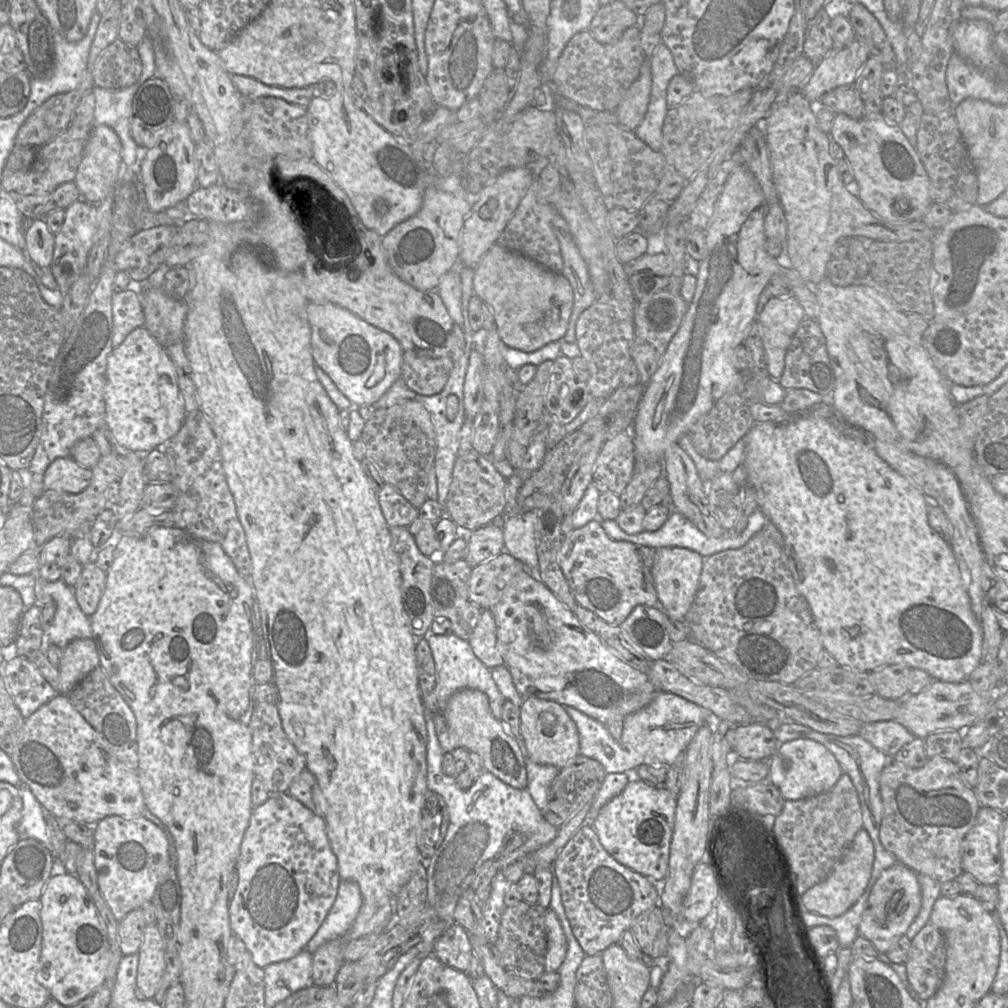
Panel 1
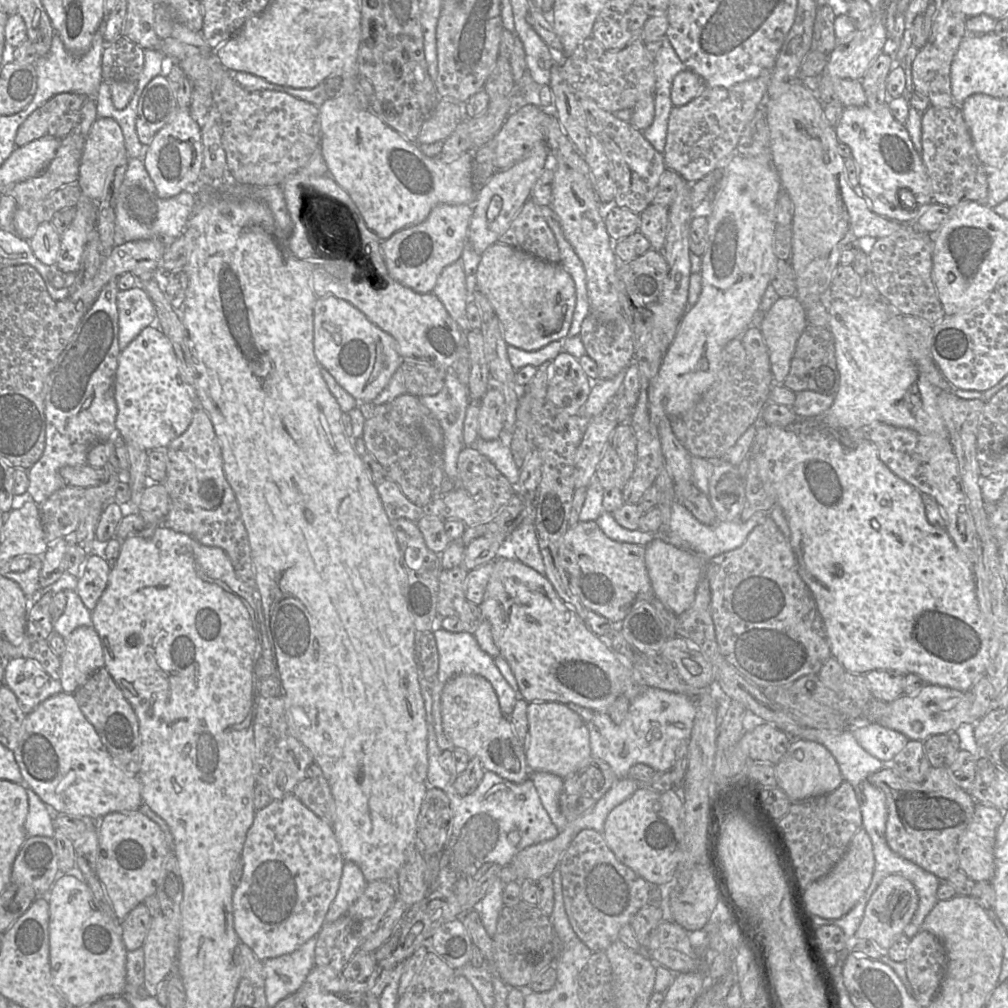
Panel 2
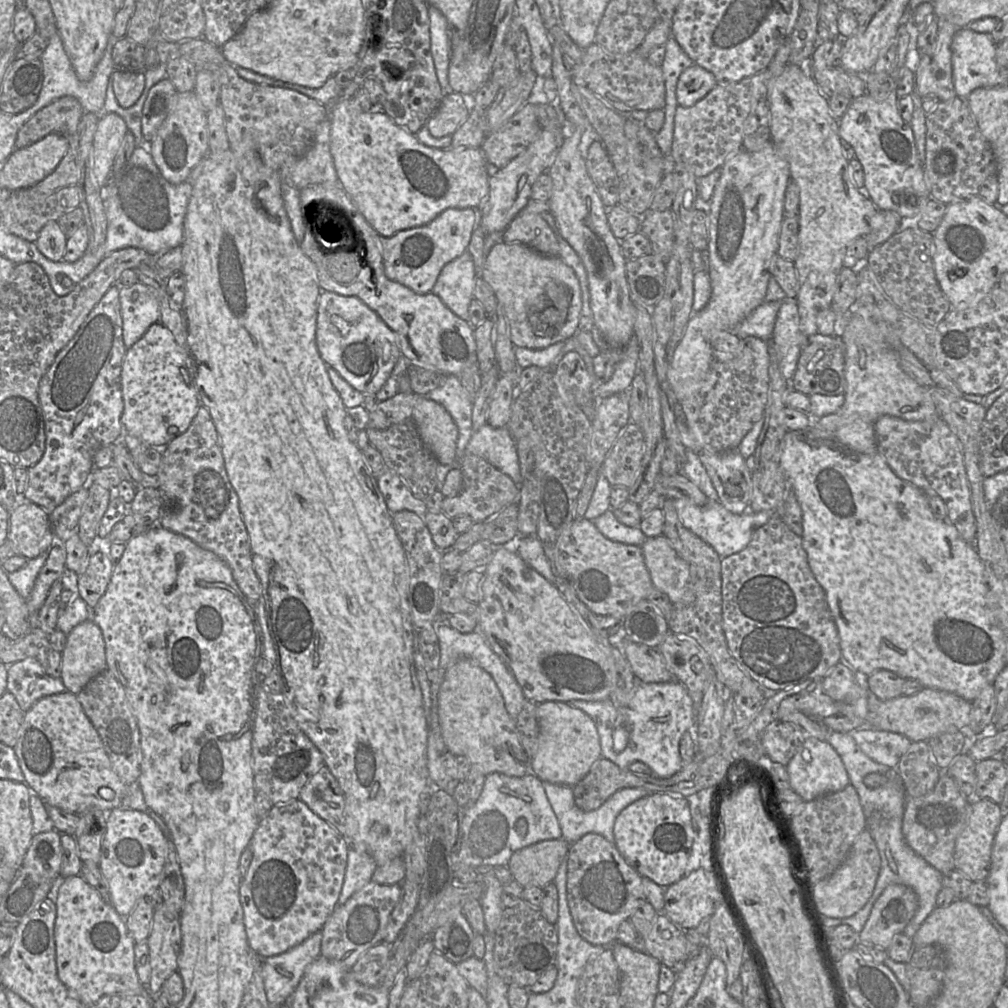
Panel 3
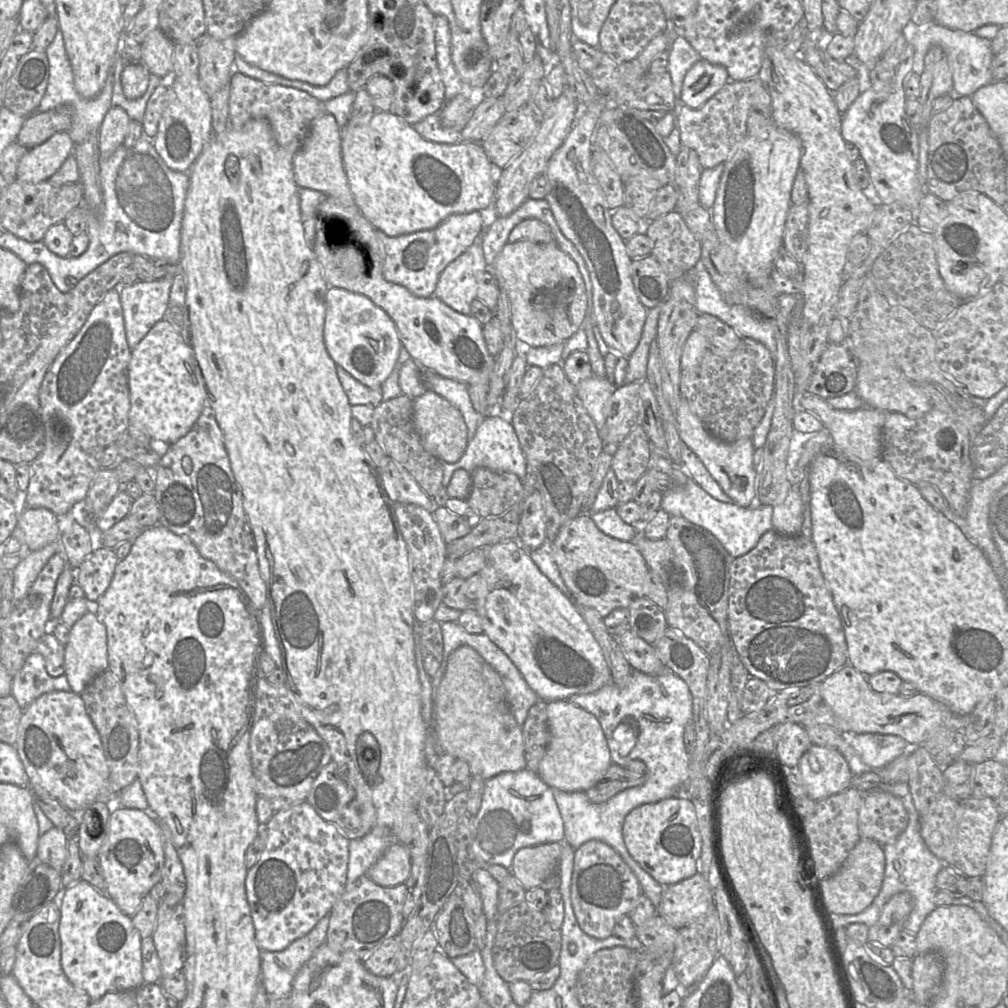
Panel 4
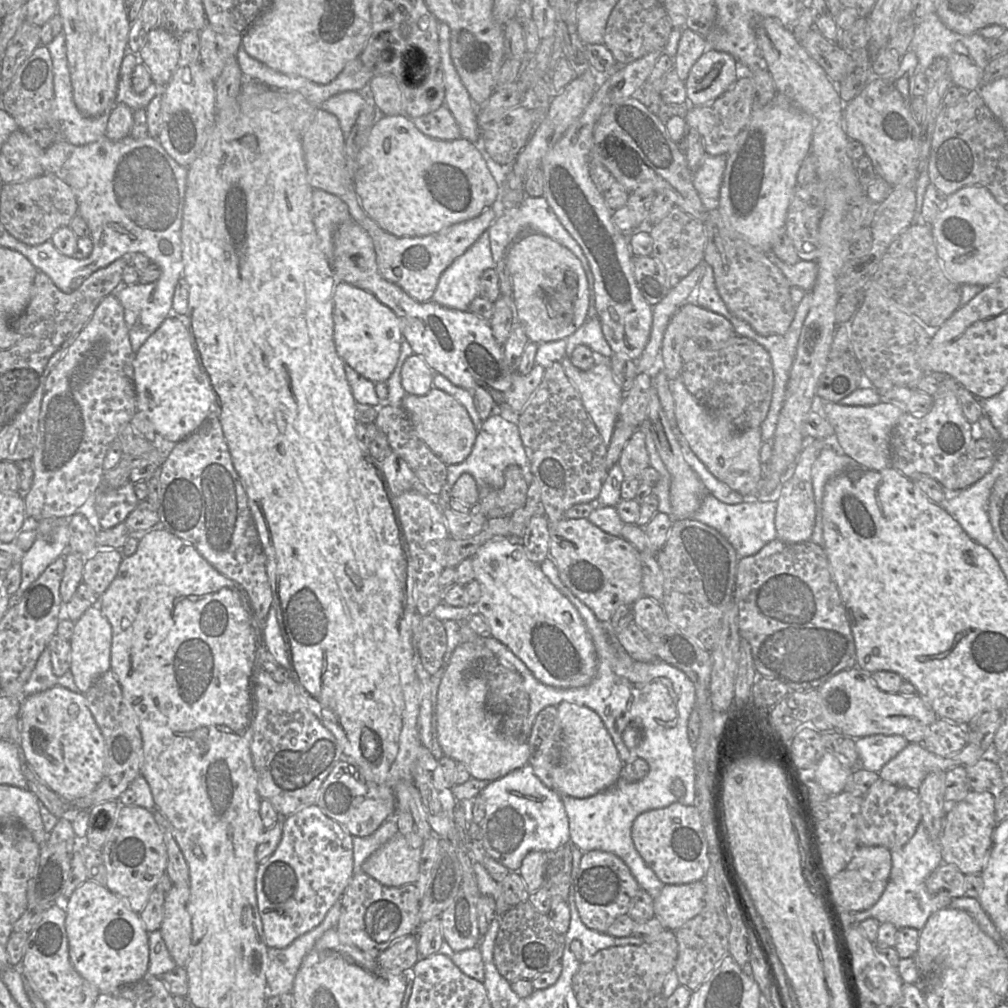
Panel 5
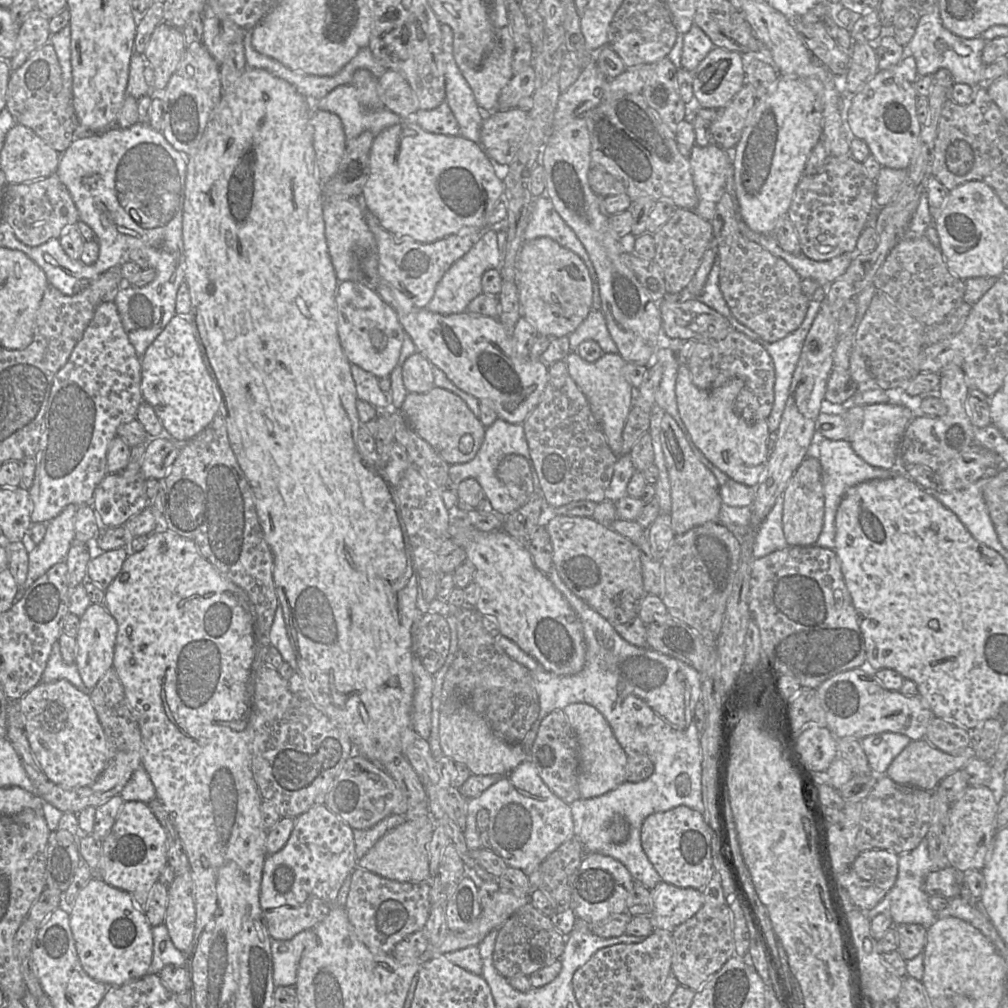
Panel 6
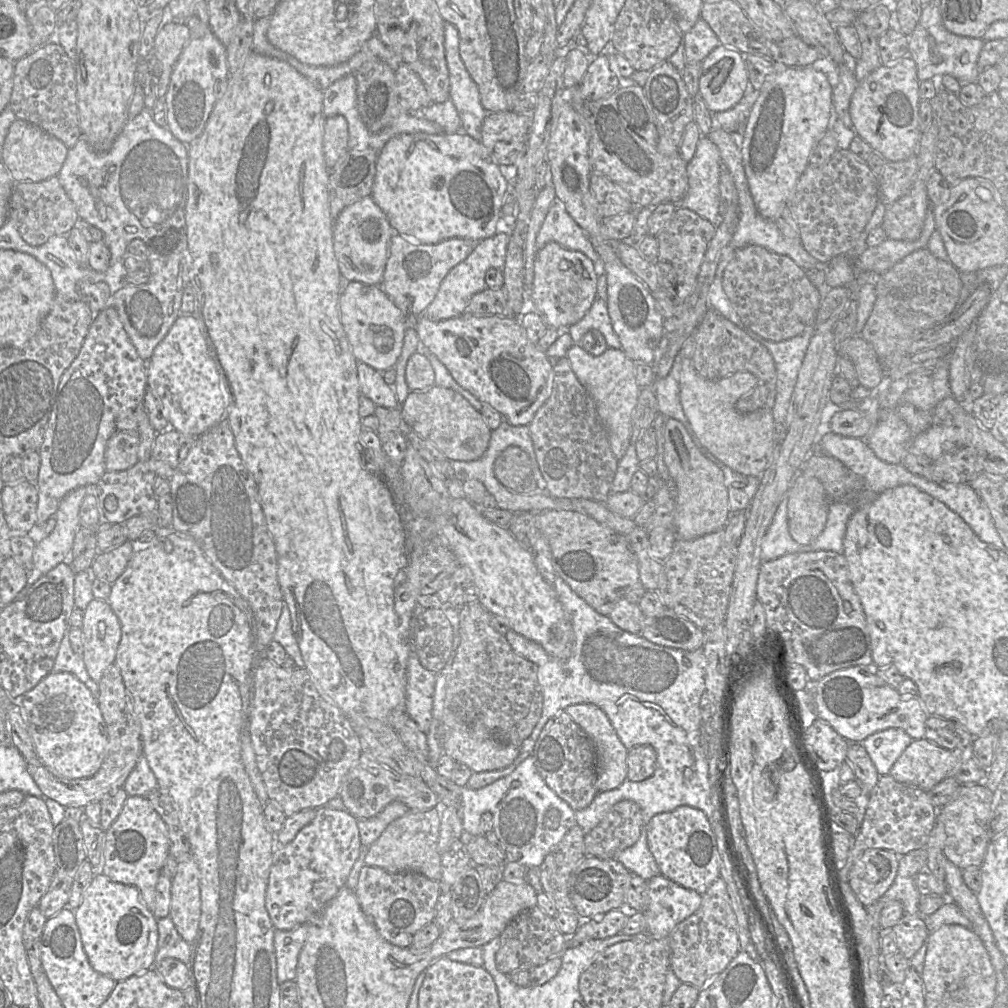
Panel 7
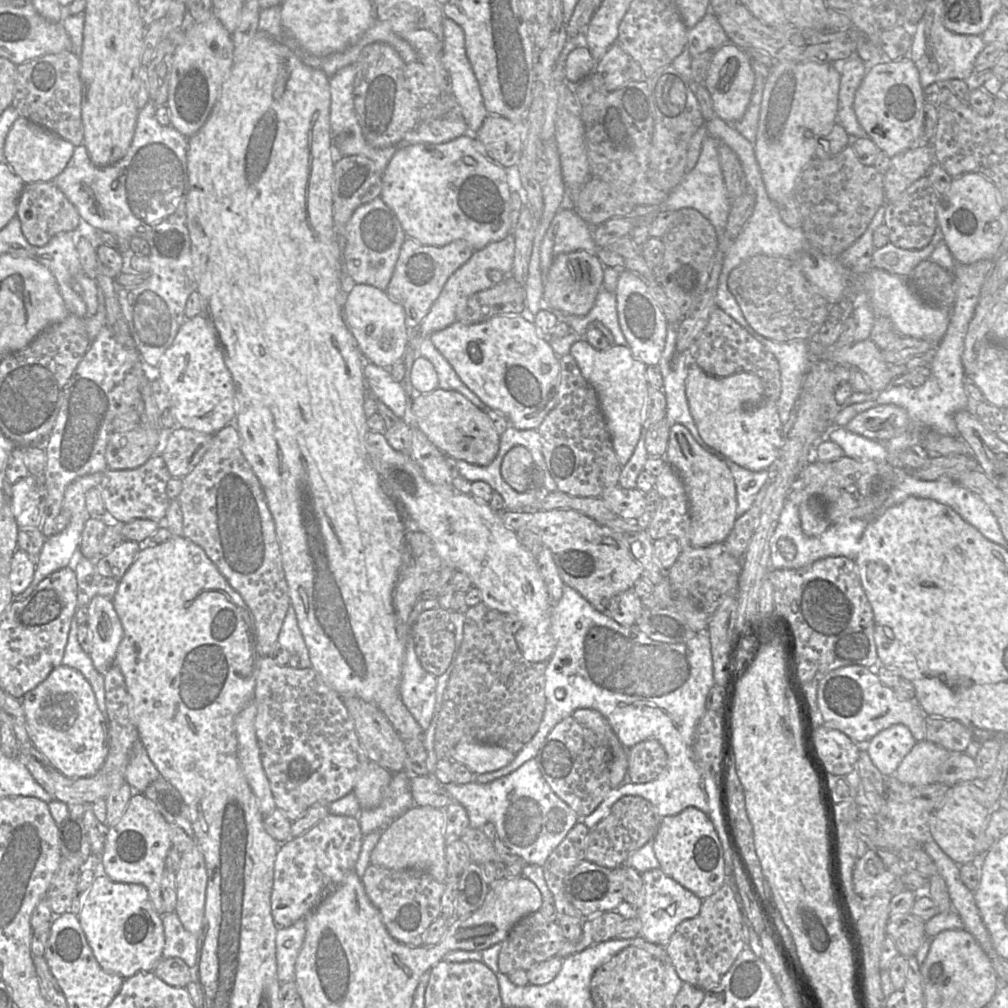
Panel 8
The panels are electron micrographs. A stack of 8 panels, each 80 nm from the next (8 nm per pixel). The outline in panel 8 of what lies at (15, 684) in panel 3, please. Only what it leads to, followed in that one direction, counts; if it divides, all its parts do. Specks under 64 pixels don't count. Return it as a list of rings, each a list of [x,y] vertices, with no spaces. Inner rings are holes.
[[[73,617],[62,665],[74,668],[84,675],[93,688],[100,711],[106,717],[104,674],[96,670],[91,657],[80,646],[77,638],[78,627],[79,623],[76,621],[76,618]]]

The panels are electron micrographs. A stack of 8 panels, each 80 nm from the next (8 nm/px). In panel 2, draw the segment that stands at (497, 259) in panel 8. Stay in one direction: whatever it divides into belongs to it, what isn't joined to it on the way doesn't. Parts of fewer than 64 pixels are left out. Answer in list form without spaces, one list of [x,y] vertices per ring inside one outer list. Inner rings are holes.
[[[461,261],[446,266],[432,291],[462,331],[470,331],[467,318],[469,292]]]

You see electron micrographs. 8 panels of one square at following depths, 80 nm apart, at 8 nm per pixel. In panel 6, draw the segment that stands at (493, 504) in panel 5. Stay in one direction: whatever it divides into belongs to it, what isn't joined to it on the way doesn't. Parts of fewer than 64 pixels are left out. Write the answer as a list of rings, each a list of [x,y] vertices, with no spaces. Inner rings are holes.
[[[518,454],[505,456],[499,463],[496,474],[518,505],[524,505],[532,496],[534,486],[530,466],[523,456]]]

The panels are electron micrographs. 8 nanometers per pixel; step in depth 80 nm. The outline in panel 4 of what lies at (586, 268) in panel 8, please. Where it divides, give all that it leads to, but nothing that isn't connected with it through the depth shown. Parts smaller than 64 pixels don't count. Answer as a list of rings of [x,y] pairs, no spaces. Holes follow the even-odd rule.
[[[508,242],[489,268],[499,289],[503,288],[508,295],[518,341],[530,347],[552,346],[565,342],[582,329],[587,308],[584,280],[576,262],[557,243]]]

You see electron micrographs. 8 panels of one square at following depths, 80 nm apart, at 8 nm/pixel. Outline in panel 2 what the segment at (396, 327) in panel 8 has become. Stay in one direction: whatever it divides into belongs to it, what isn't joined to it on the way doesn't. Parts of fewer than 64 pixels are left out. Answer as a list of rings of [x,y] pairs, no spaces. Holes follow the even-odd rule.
[[[325,296],[317,298],[313,309],[314,354],[337,383],[358,402],[373,401],[400,366],[402,357],[396,340],[372,323],[351,303]]]

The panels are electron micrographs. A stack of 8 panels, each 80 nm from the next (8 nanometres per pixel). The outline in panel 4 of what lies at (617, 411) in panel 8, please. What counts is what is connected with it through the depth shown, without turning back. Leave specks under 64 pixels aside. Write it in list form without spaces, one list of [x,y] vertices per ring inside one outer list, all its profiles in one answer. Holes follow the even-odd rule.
[[[593,375],[581,381],[576,388],[583,407],[593,420],[597,430],[600,431],[606,420],[604,407],[613,394],[615,385],[606,377]]]

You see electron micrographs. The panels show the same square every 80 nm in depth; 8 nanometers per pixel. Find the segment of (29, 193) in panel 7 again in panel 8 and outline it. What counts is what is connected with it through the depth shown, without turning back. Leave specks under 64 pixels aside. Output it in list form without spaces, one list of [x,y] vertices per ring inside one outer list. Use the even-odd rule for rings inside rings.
[[[52,181],[25,184],[18,200],[16,217],[20,220],[25,239],[36,247],[43,247],[59,233],[74,232],[80,221],[74,206]]]

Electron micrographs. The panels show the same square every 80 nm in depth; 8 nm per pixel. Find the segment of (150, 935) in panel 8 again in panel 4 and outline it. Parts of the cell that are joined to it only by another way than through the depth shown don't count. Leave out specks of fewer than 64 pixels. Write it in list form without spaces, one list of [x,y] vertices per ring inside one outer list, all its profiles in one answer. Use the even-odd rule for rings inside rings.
[[[80,879],[65,889],[60,913],[62,969],[73,985],[84,990],[91,1001],[97,1001],[109,992],[130,990],[144,984],[142,937],[133,926],[131,917],[123,913],[108,895],[100,893],[87,881]]]

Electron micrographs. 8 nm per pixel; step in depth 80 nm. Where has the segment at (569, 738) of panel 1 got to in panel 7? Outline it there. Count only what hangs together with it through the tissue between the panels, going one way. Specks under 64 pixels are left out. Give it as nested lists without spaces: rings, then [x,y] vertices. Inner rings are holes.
[[[591,703],[570,705],[564,712],[584,731],[595,748],[596,790],[598,792],[605,792],[618,788],[627,779],[628,750],[619,739],[605,712]]]

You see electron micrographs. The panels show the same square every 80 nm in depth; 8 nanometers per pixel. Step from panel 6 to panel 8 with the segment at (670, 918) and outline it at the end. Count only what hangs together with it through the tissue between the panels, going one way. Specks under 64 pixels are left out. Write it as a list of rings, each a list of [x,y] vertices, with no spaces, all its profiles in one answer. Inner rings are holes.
[[[659,868],[646,871],[641,876],[643,900],[637,908],[637,917],[641,922],[639,936],[650,943],[666,946],[680,923],[699,914],[703,900],[665,875]]]

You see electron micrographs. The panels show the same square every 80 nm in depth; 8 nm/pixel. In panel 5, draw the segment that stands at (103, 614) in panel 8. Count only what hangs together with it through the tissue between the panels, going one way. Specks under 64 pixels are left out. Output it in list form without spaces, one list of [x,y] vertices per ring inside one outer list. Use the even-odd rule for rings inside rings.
[[[92,605],[75,622],[70,638],[71,664],[69,671],[81,693],[86,693],[95,680],[111,670],[112,628],[99,607]]]

